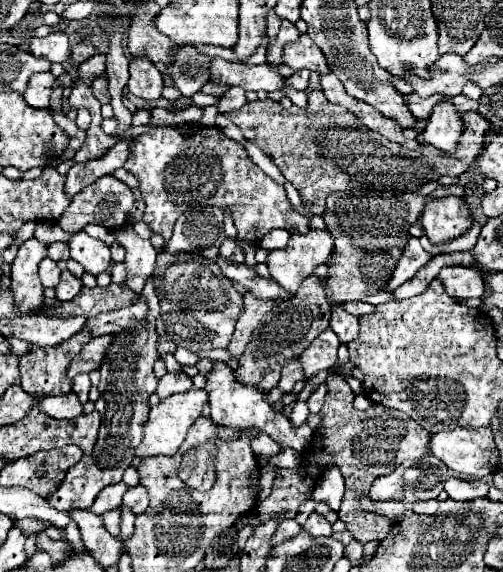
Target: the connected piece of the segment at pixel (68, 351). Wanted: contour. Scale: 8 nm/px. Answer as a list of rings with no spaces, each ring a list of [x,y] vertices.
[[[82,327],[76,335],[72,335],[62,345],[52,347],[40,347],[30,343],[30,351],[20,357],[20,375],[22,375],[22,389],[34,397],[48,397],[48,395],[66,395],[72,391],[72,381],[66,377],[66,369],[70,361],[78,355],[82,345],[92,341],[92,333],[88,333],[86,327]]]

